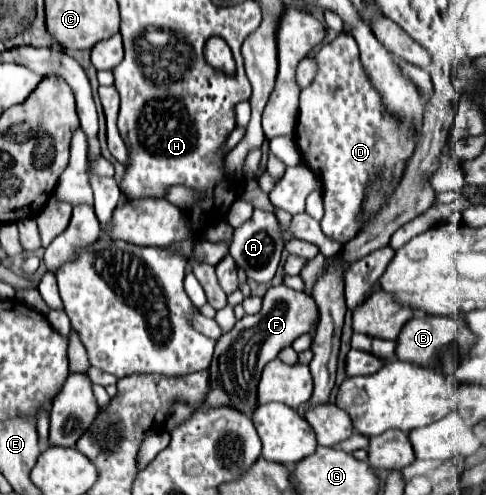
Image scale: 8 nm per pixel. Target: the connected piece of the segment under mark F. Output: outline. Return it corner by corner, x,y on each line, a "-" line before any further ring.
285,285
271,287
263,297
263,307
255,315
245,315
235,327
217,339
215,355
209,365
209,391
199,409
211,407
233,407
245,415
251,415
257,407
257,385
263,367
277,357
277,353
307,333
313,327
317,309
309,295
293,291

